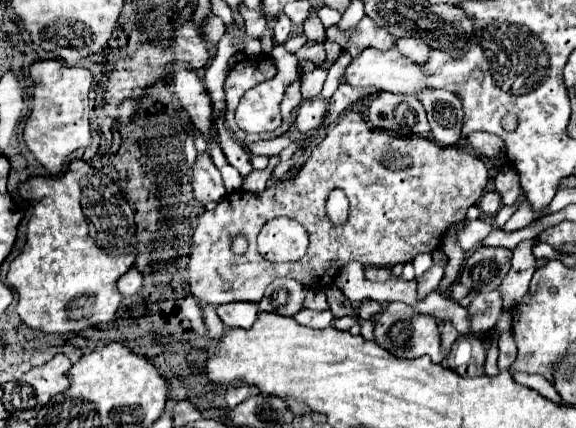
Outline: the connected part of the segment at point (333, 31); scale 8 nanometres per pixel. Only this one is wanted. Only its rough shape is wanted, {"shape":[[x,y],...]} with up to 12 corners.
{"shape":[[364,16],[358,26],[326,32],[330,42],[354,58],[364,48],[390,50],[396,42]]}

